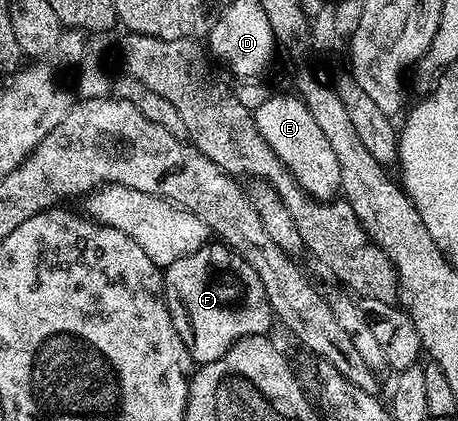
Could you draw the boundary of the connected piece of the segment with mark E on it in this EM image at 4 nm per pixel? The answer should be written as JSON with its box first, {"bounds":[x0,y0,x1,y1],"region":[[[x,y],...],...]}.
{"bounds":[253,93,342,201],"region":[[[271,93],[268,101],[260,105],[260,109],[253,111],[256,129],[260,129],[260,137],[268,141],[272,153],[280,157],[280,161],[292,173],[292,177],[313,197],[329,201],[342,190],[340,181],[340,164],[336,161],[336,153],[328,137],[316,125],[308,105],[299,99],[297,94],[278,95]]]}

